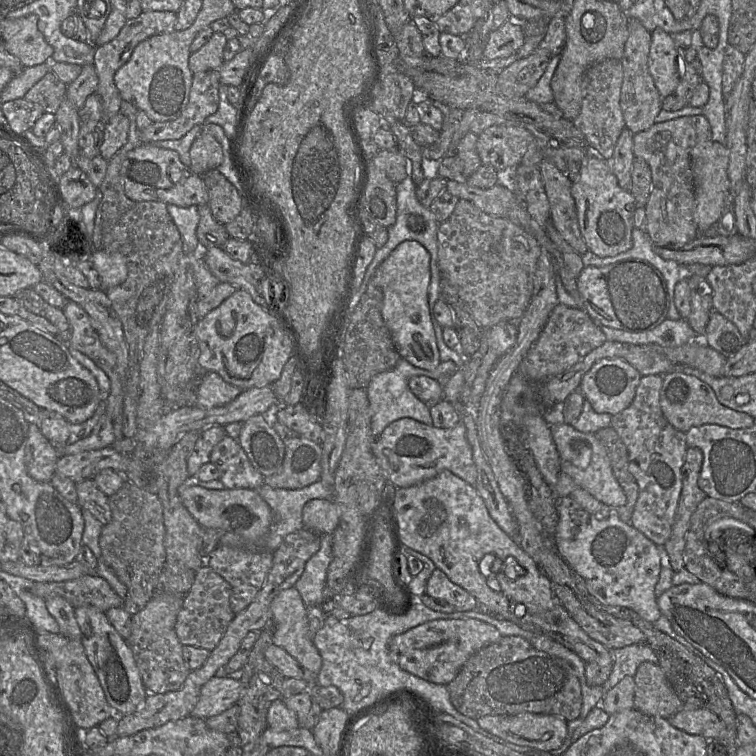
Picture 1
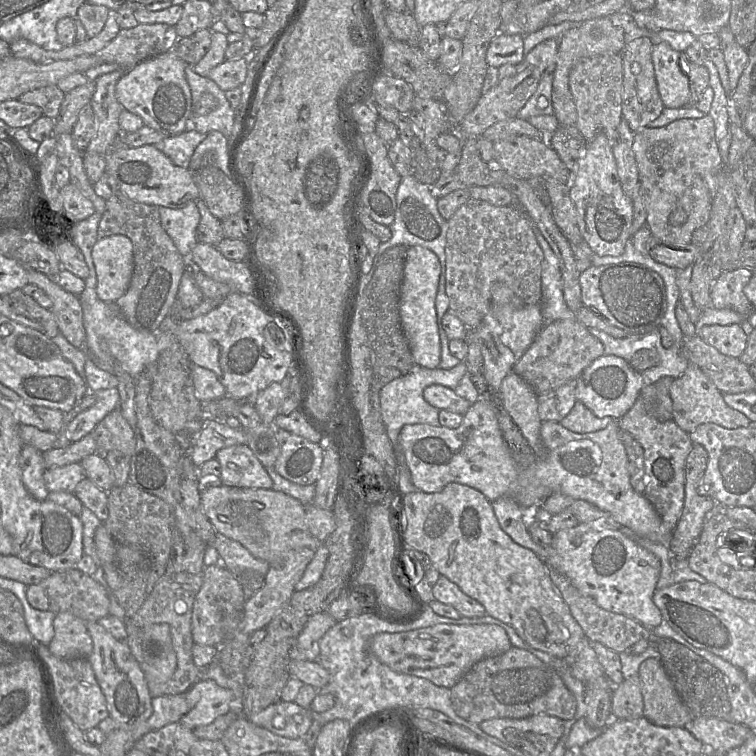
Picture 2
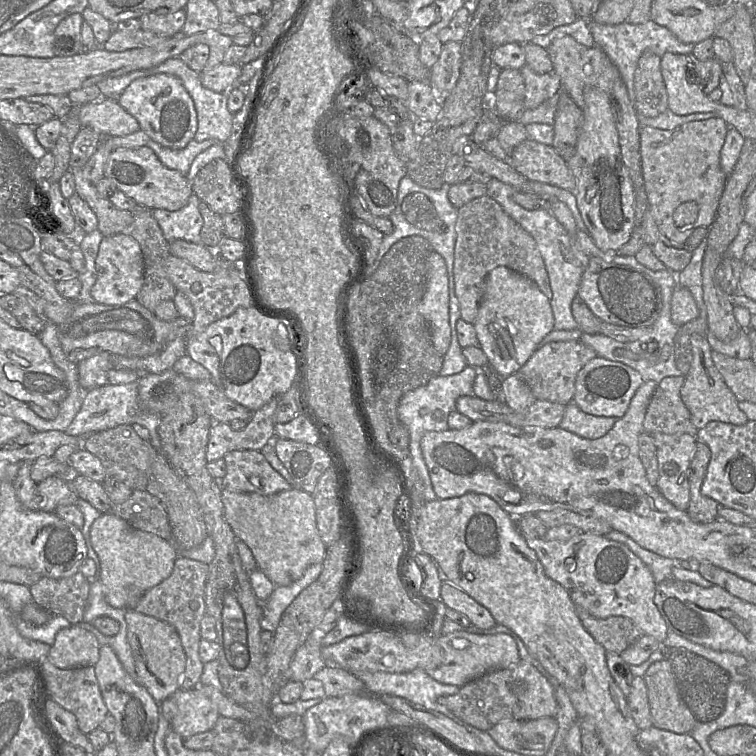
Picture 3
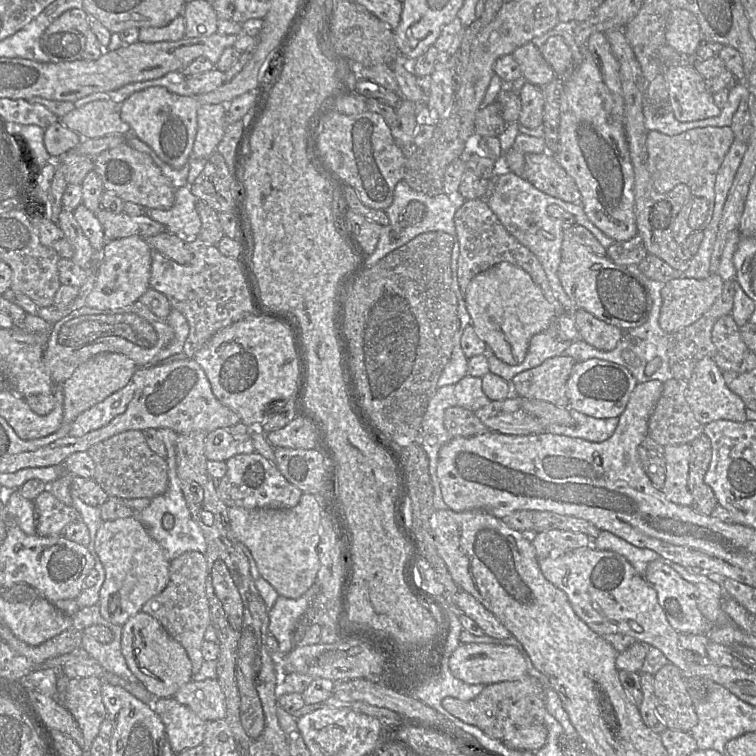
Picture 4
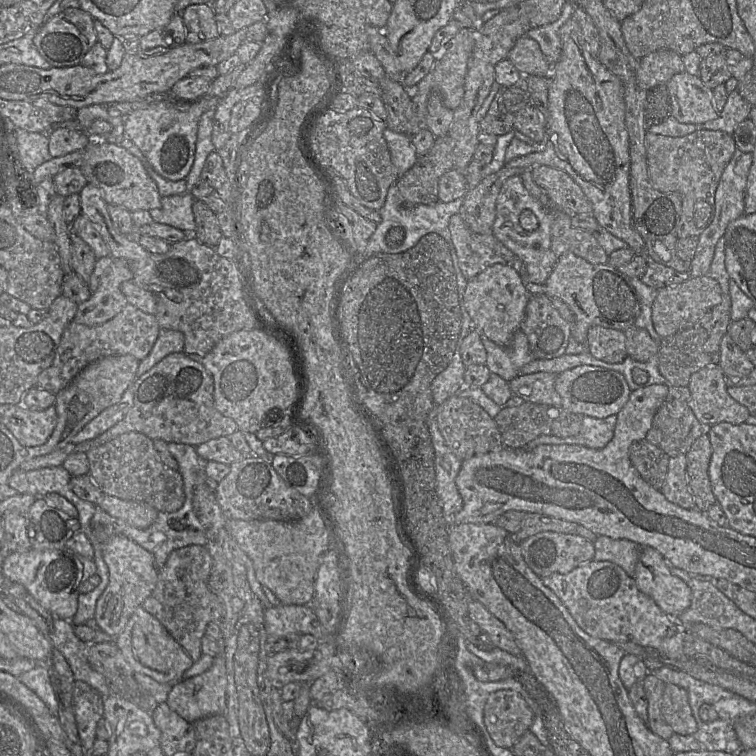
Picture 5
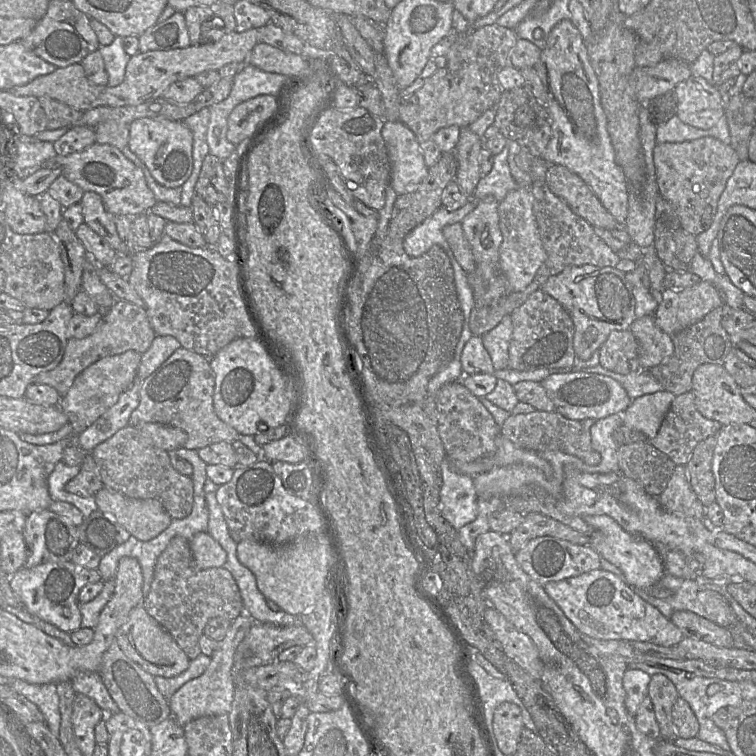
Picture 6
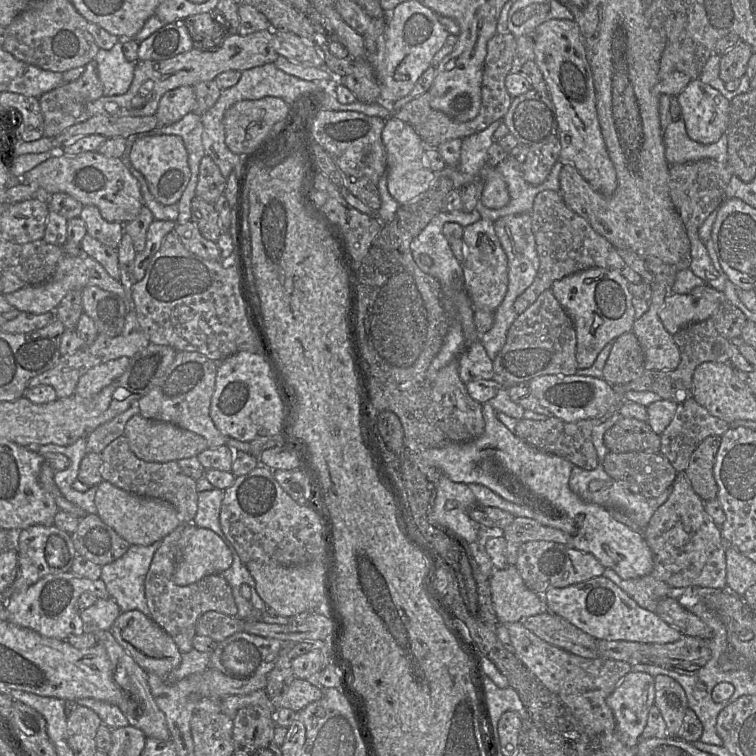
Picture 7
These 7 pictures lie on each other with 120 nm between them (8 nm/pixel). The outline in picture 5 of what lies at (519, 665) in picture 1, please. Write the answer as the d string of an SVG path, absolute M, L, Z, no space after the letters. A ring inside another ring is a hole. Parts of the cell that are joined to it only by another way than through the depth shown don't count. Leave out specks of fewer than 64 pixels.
M513 690L491 693L484 706L484 724L499 747L511 749L530 729L534 714L524 698Z

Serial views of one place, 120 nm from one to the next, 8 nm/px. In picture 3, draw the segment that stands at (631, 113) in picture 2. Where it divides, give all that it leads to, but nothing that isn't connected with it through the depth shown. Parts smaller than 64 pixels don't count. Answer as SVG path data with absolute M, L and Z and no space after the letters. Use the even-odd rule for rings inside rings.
M644 52L634 75L635 102L638 116L656 117L668 109L668 95L660 67L660 57Z

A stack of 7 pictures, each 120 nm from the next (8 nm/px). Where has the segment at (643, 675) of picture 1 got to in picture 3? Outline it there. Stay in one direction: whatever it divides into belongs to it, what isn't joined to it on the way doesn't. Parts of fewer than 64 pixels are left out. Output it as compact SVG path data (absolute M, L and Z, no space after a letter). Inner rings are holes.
M667 659L654 662L646 670L643 679L647 687L653 726L676 734L690 734L697 720L680 696L670 662Z

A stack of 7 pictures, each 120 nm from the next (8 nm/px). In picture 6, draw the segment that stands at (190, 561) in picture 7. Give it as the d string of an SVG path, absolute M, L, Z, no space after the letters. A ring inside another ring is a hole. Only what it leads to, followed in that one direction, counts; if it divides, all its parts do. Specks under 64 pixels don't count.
M208 532L196 533L189 545L198 569L223 567L226 563L226 551Z

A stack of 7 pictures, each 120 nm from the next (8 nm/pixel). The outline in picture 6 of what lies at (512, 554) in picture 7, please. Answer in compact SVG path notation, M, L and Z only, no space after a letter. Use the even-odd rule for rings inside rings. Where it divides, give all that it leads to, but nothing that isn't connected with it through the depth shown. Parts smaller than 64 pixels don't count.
M539 513L525 515L524 521L507 536L515 554L528 541L542 536L552 536L578 545L588 545L590 542L584 533Z

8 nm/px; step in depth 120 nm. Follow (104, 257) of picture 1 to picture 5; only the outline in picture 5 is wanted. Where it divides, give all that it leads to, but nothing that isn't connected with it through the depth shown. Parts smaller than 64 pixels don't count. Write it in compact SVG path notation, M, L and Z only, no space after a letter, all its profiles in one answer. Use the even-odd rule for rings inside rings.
M113 259L97 290L87 301L78 305L73 321L97 326L115 317L128 304L121 291L121 285L129 280L133 280L133 274L128 263L123 259Z

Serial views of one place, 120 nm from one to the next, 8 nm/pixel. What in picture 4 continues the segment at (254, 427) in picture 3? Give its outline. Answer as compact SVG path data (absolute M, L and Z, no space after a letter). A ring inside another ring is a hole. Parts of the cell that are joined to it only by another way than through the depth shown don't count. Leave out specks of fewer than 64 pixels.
M218 428L206 435L205 456L208 460L226 462L235 455L254 452L251 434L232 435L226 428Z

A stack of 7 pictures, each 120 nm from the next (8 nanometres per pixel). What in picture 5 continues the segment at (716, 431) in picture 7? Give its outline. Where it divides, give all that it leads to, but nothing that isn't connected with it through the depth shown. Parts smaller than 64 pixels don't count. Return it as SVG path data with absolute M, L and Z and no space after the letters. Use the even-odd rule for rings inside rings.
M669 386L645 439L675 457L685 455L698 437L708 434L711 426L700 423L689 407L687 386Z

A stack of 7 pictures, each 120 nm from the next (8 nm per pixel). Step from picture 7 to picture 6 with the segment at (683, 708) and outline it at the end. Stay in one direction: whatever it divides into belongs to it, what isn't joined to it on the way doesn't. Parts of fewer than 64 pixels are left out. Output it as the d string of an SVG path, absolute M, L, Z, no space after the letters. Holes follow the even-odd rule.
M664 675L651 676L647 695L651 699L656 721L660 729L660 740L674 741L678 736L672 721L672 708L679 694L674 684Z

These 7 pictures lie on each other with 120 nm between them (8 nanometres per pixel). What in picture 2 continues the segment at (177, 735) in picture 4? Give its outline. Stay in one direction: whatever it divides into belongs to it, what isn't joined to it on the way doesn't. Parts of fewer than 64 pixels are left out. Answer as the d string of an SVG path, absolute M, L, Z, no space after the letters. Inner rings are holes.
M200 679L186 692L186 701L188 712L179 722L193 730L211 724L217 717L233 709L235 694L211 679Z

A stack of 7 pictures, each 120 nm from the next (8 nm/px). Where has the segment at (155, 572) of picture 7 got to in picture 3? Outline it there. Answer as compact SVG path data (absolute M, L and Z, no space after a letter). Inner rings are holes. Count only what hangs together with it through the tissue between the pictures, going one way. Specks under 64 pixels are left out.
M177 557L171 575L160 584L148 590L136 605L136 611L165 621L177 630L185 655L185 671L180 680L181 690L200 686L204 663L199 657L200 622L206 614L205 587L209 565L186 557Z

